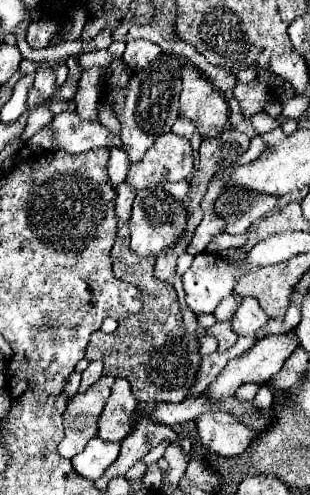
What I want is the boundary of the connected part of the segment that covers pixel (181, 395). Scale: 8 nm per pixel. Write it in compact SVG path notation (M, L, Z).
M128 221L120 225L116 243L112 247L112 271L118 279L124 279L140 289L142 295L142 311L120 319L118 329L110 335L96 331L90 337L86 347L86 359L102 359L104 371L102 375L128 379L132 385L132 393L140 403L180 403L190 395L190 389L196 381L200 369L200 343L198 337L192 337L184 329L180 303L176 291L166 281L156 279L154 275L154 259L156 257L140 257L130 251L128 245Z

